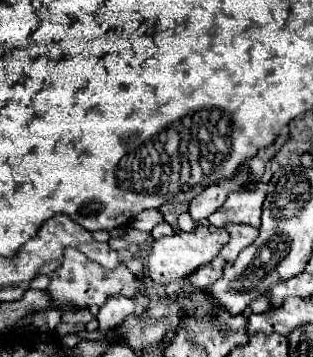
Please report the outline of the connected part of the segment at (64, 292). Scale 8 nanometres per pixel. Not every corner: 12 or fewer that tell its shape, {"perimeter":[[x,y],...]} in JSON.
{"perimeter":[[66,249],[48,293],[58,305],[102,307],[134,281]]}

